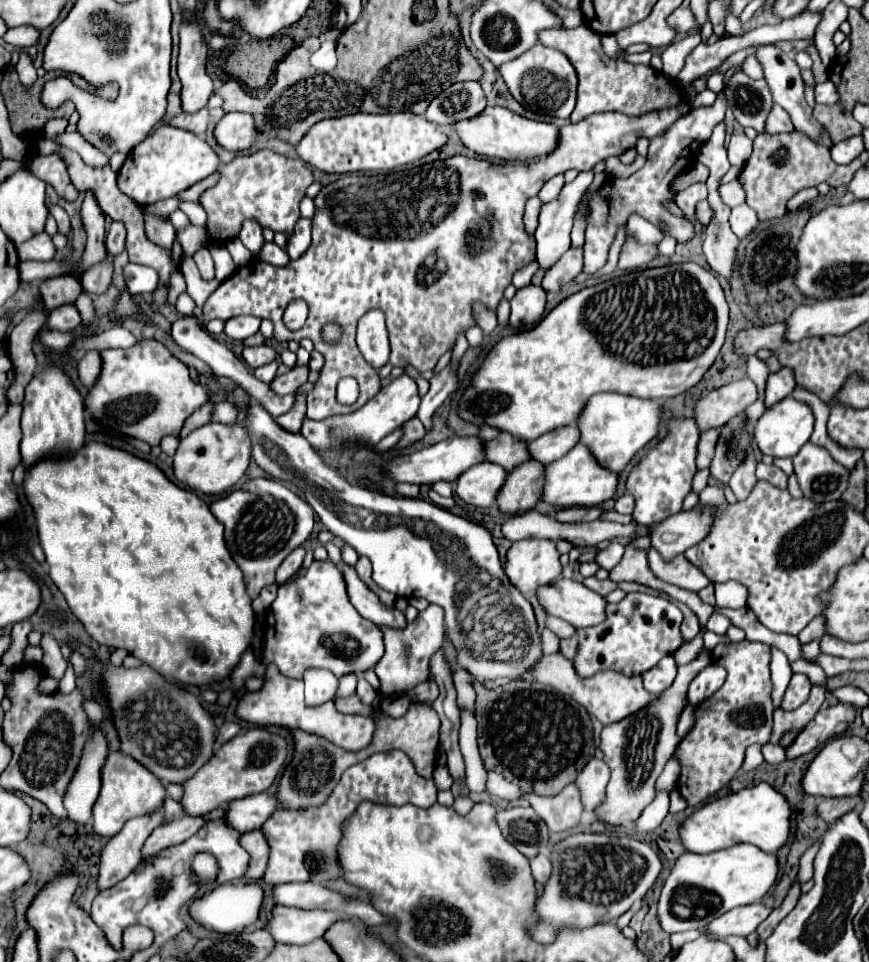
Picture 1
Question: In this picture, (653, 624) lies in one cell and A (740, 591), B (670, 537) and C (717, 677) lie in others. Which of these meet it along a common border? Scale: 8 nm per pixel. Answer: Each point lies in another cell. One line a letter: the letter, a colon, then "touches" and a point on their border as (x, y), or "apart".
A: apart
B: apart
C: apart

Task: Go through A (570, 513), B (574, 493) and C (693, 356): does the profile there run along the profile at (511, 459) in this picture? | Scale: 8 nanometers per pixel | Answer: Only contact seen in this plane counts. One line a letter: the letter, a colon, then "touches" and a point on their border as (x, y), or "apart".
A: apart
B: apart
C: touches (514, 436)

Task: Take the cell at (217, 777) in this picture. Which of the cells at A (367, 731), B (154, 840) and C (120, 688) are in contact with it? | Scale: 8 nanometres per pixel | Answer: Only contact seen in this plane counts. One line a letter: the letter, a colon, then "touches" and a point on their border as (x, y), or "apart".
A: touches (266, 725)
B: touches (188, 812)
C: touches (201, 767)

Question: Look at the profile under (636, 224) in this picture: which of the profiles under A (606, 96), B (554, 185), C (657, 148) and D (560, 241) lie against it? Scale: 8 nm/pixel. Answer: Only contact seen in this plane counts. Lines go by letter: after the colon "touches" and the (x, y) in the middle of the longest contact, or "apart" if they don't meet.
A: apart
B: apart
C: touches (647, 220)
D: apart

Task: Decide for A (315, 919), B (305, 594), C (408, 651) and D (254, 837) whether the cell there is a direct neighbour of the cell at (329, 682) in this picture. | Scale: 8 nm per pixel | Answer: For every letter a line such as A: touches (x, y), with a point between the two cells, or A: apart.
A: apart
B: touches (320, 667)
C: apart
D: apart

